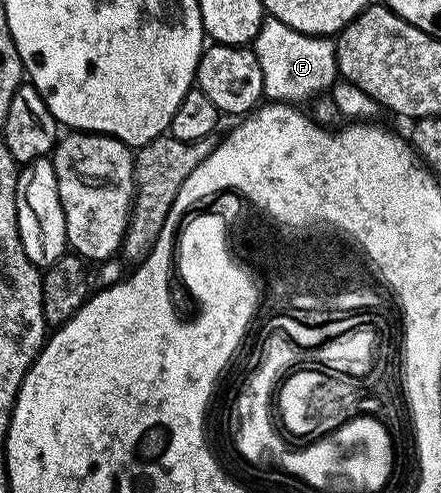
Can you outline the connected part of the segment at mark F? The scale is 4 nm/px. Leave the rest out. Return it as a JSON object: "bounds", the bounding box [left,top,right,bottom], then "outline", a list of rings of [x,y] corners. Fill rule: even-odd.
{"bounds":[253,16,338,103],"outline":[[[267,16],[256,34],[253,49],[263,73],[264,97],[274,103],[310,101],[328,91],[338,79],[337,45],[332,37],[305,35]]]}

